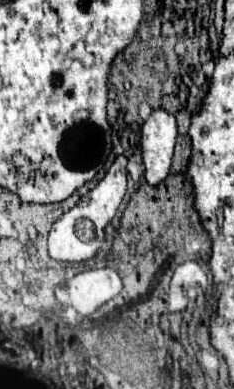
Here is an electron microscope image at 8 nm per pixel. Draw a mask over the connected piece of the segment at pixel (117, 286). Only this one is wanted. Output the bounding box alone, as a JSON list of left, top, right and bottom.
[57,268,123,316]

